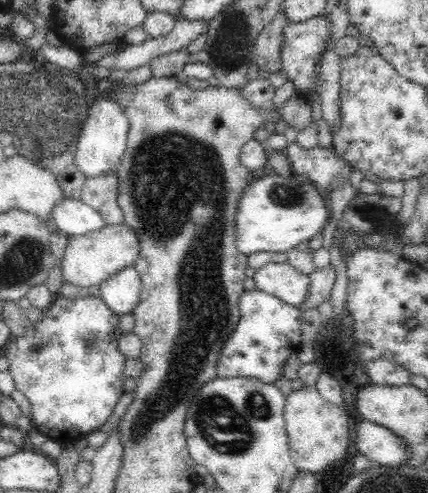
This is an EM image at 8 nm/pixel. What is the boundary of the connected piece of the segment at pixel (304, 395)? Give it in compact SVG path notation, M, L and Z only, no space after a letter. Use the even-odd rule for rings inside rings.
M304 386L297 391L290 390L286 394L283 420L290 458L299 471L315 474L330 463L335 463L348 453L352 453L347 427L350 422L349 416L343 407L324 400L313 386Z

